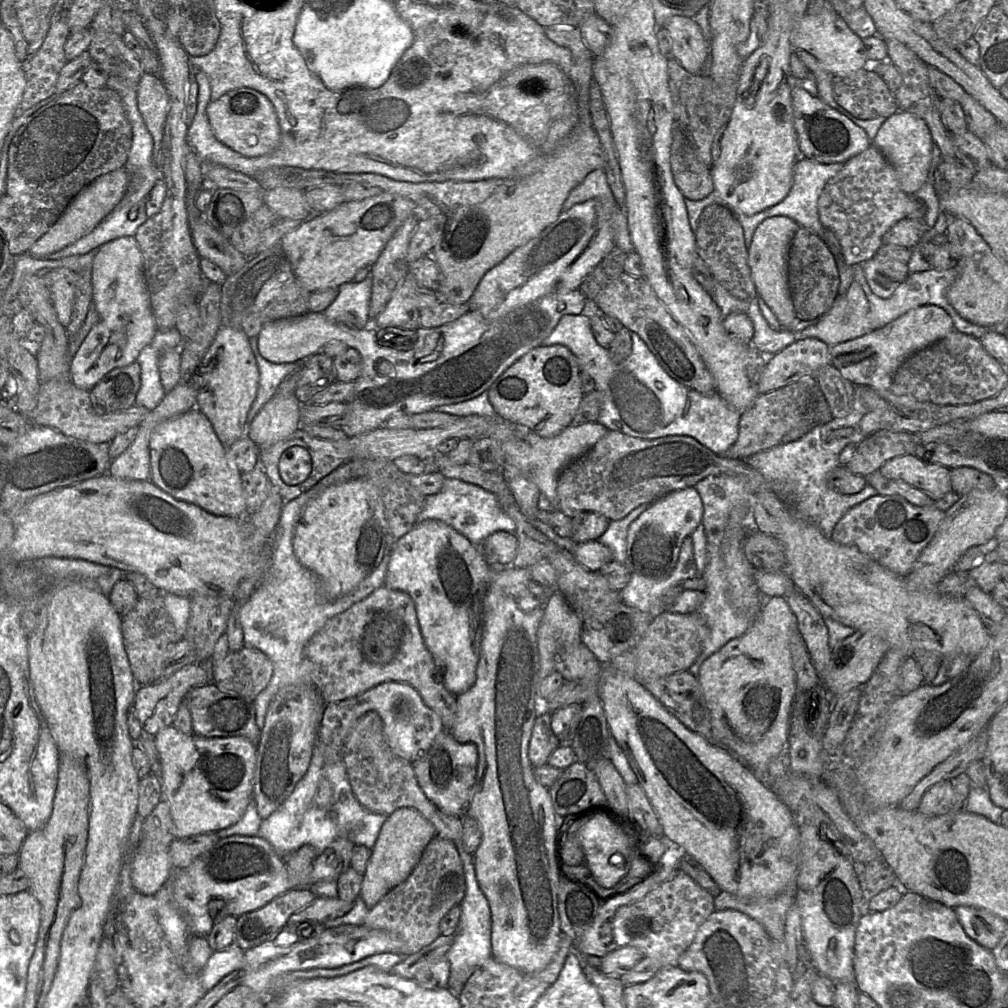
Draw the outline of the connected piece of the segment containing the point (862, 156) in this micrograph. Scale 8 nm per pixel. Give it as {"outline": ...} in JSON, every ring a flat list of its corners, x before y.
{"outline":[[874,144,843,163,818,200,820,221,837,235,849,265,873,258,882,245,883,235,913,209,914,197,902,191,894,168]]}

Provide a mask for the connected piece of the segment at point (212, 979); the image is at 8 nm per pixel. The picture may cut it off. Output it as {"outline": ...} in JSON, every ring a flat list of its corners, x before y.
{"outline":[[232,944,222,951,212,952,200,973,200,981,205,989,204,995,223,978,239,970,244,965,245,951]]}

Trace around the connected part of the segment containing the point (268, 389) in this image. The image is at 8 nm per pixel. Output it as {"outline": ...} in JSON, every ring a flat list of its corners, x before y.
{"outline":[[257,337,249,338,249,343,259,369,257,395,247,416,247,422,250,425,262,407,276,394,277,387,283,381,283,378,294,370,298,362,270,362,260,354]]}

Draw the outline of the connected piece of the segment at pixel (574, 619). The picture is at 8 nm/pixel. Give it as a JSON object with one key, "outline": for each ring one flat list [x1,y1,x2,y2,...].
{"outline":[[554,592,540,609,545,612,537,631,538,695,540,682,554,670,558,670,565,681,595,681,601,663,582,643,579,618,566,599,559,592]]}

